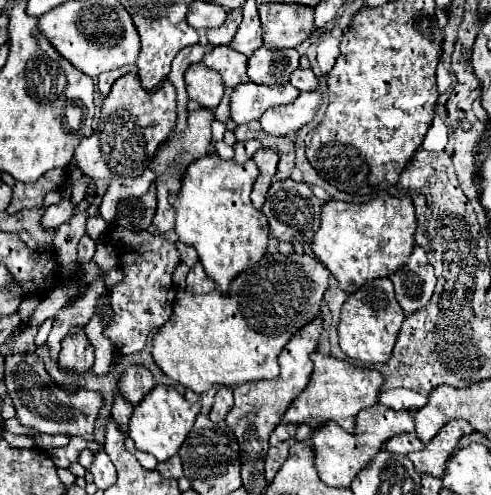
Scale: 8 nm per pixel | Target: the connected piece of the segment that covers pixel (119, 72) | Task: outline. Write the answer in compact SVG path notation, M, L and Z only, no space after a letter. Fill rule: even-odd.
M132 64L117 68L117 70L111 70L111 72L103 72L103 74L97 78L99 92L101 92L103 96L107 96L107 94L109 94L109 90L111 90L111 86L113 86L113 82L115 82L119 76L123 76L123 74L127 74L129 72L138 74L137 66Z

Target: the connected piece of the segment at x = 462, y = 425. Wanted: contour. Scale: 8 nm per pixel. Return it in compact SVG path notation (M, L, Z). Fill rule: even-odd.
M465 420L447 422L437 432L437 436L425 446L425 450L409 454L409 460L413 462L417 474L429 474L429 476L443 478L445 462L457 452L459 440L471 432L473 432L473 428Z

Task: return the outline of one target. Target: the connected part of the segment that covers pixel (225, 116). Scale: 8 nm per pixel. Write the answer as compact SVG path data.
M225 90L219 106L215 109L215 118L223 123L231 119L230 114L231 90Z

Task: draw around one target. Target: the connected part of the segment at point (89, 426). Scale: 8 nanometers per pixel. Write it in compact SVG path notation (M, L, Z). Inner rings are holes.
M15 354L5 356L5 384L11 400L17 408L17 418L23 426L35 428L47 434L65 434L93 440L93 424L103 406L103 394L79 388L75 394L69 394L65 388L59 388L51 382L43 360L37 354ZM37 380L43 380L37 388Z

